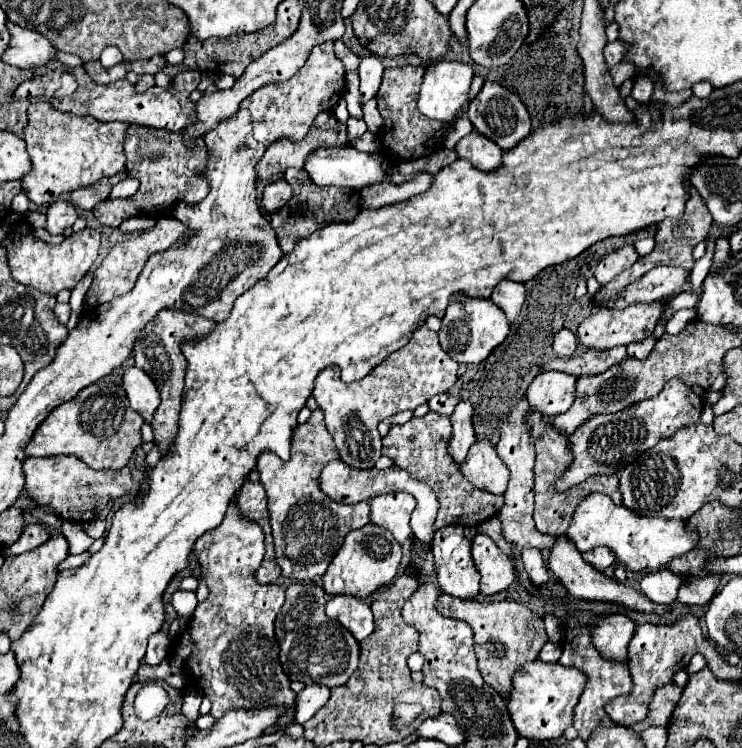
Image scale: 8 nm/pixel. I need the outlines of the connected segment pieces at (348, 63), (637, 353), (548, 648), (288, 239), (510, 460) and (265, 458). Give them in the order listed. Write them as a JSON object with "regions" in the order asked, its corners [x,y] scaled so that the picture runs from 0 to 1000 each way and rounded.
{"regions":[[[[456,52],[456,55],[450,55],[450,68],[453,68],[453,74],[456,74],[456,79],[464,84],[464,90],[466,90],[466,95],[472,98],[472,95],[480,95],[482,92],[482,76],[461,57],[461,52]]],[[[871,451],[868,456],[849,459],[849,464],[846,464],[846,475],[849,475],[849,477],[857,477],[857,480],[871,480],[871,477],[876,475],[876,469],[881,467],[881,459],[884,459],[881,451]]],[[[736,860],[728,870],[728,881],[741,884],[741,886],[749,886],[755,881],[755,876],[757,876],[757,868],[752,860]]],[[[388,226],[383,239],[394,247],[394,266],[388,274],[375,279],[375,285],[367,285],[364,301],[375,314],[377,333],[383,338],[394,338],[399,330],[399,322],[420,314],[423,309],[445,301],[445,298],[472,298],[485,282],[485,258],[477,253],[456,253],[456,250],[429,250],[423,242],[418,242],[415,231],[410,226]]],[[[704,533],[690,549],[687,549],[687,557],[682,560],[682,568],[677,568],[677,579],[674,579],[674,592],[671,592],[671,608],[677,611],[679,622],[685,624],[687,630],[687,646],[685,646],[685,654],[679,659],[679,675],[674,680],[674,691],[677,691],[677,710],[679,710],[679,718],[690,726],[695,726],[695,734],[704,734],[704,731],[722,731],[722,734],[739,734],[747,723],[744,715],[733,715],[722,707],[720,702],[720,694],[717,694],[717,683],[720,683],[720,659],[717,659],[717,651],[720,651],[720,632],[717,632],[717,624],[720,624],[720,592],[717,587],[712,584],[712,571],[706,568],[706,557],[709,552],[714,549],[714,544],[709,541],[709,533]]],[[[423,547],[412,566],[399,568],[394,582],[391,616],[380,616],[364,603],[350,606],[348,611],[345,627],[361,662],[372,750],[383,771],[402,777],[423,777],[434,771],[469,710],[485,707],[496,699],[496,670],[458,675],[431,654],[431,630],[450,614],[456,614],[456,603],[450,600],[450,590],[439,576],[437,555],[431,547]]]]}

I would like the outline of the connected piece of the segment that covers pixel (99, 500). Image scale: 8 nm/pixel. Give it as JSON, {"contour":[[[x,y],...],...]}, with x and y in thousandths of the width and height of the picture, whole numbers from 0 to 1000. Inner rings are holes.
{"contour":[[[35,611],[30,622],[35,638],[35,662],[51,675],[67,675],[84,694],[92,697],[121,697],[127,694],[146,670],[162,667],[178,656],[175,627],[164,630],[127,630],[105,611]]]}

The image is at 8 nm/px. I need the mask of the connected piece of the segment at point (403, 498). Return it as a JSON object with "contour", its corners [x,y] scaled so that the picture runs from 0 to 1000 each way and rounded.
{"contour":[[[526,659],[499,664],[499,699],[523,707],[536,726],[555,718],[553,689],[561,667],[553,659]]]}

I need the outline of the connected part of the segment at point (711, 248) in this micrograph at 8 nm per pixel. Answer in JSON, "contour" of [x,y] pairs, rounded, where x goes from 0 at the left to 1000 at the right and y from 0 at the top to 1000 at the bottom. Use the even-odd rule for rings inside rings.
{"contour":[[[961,321],[954,322],[953,333],[950,341],[938,348],[935,357],[931,364],[931,380],[933,380],[933,392],[945,393],[945,386],[947,376],[951,372],[957,356],[960,354],[960,346],[964,336],[964,325]]]}

